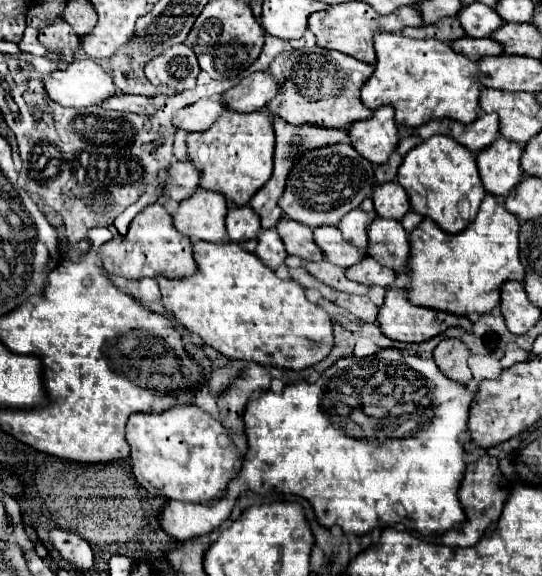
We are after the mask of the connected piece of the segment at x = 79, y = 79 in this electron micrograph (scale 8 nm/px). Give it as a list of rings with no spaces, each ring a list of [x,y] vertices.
[[[74,59],[42,81],[50,99],[64,107],[102,105],[104,99],[116,95],[110,71],[104,71],[104,67],[92,59]]]

